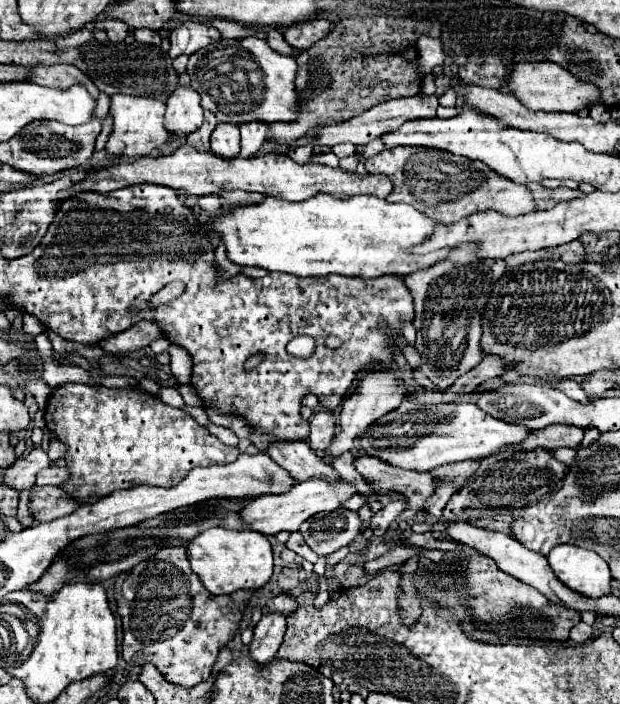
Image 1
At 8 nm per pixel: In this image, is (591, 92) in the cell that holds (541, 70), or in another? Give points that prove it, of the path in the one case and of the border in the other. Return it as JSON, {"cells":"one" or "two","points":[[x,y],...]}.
{"cells":"one","points":[[563,94]]}

